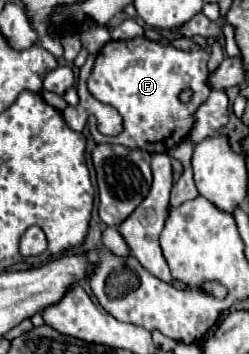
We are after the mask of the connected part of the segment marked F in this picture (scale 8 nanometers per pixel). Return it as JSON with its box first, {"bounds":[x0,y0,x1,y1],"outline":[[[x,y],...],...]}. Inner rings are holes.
{"bounds":[87,37,209,153],"outline":[[[135,37],[125,41],[109,41],[97,55],[93,71],[87,79],[89,93],[111,107],[115,107],[123,117],[125,131],[117,137],[105,137],[97,131],[97,119],[89,117],[89,131],[95,143],[117,143],[125,147],[139,147],[149,153],[169,151],[181,139],[189,135],[193,125],[193,113],[209,97],[205,85],[207,77],[207,51],[191,49],[183,51],[173,45],[163,45],[147,37]],[[189,89],[191,99],[181,101],[179,95]]]}

